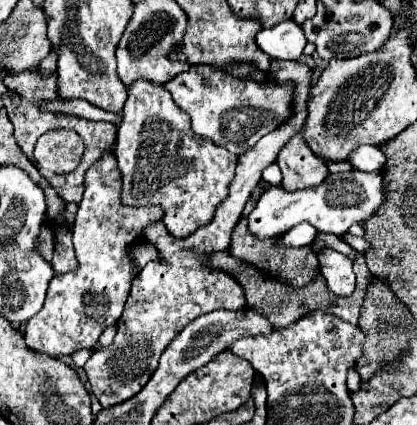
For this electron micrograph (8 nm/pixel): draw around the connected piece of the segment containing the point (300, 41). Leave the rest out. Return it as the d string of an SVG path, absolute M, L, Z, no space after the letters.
M293 19L277 23L275 27L269 29L261 29L257 33L259 49L273 59L297 61L303 53L305 43L307 39L303 35L303 29L297 23L293 23Z

